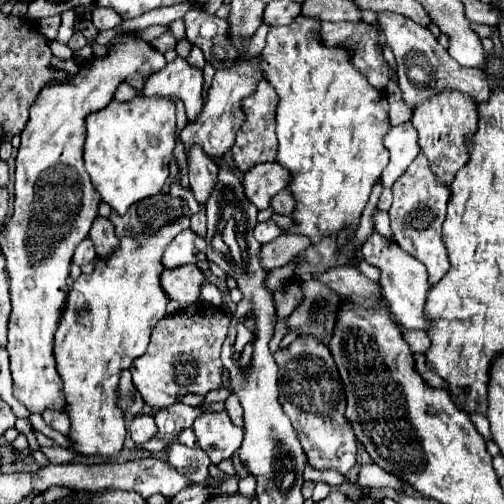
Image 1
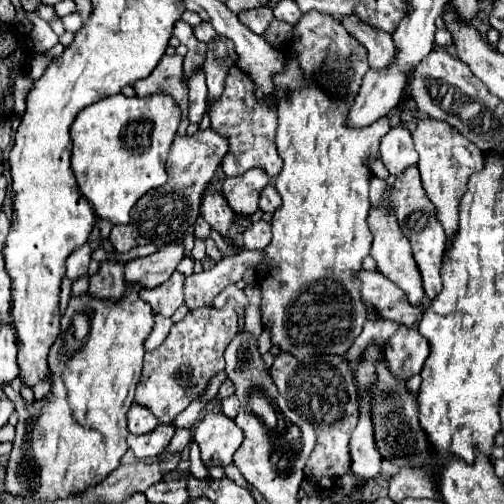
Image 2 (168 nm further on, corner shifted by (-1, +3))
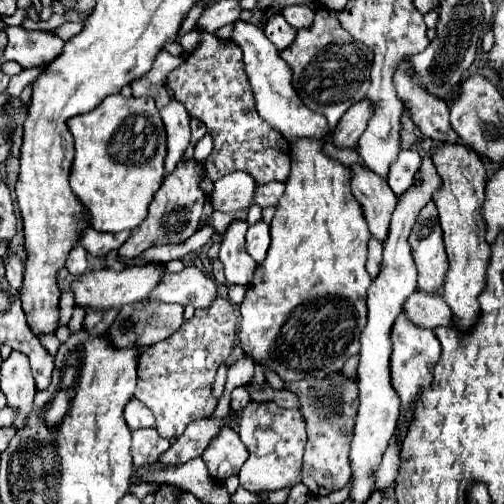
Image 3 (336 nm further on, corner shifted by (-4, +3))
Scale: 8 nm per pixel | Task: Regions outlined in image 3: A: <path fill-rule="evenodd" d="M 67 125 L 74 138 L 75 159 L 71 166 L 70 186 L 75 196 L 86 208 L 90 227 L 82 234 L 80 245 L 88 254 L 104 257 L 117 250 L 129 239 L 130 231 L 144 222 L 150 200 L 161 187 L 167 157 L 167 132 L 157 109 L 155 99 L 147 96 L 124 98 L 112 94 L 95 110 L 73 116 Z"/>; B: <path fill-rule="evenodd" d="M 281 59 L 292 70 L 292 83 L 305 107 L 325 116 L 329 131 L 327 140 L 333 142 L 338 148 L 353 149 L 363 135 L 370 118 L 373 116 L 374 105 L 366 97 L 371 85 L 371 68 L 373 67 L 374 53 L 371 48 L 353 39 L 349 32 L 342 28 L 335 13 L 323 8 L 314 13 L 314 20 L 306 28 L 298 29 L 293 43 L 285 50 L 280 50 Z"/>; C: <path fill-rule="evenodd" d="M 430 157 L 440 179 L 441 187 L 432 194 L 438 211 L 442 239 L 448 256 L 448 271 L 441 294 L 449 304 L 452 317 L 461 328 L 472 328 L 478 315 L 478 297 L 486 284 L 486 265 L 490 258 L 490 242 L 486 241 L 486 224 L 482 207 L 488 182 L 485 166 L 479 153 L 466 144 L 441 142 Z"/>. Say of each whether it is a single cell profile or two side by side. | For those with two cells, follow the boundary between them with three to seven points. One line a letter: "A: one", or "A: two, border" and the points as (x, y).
A: two, border (89, 227), (106, 232), (129, 231)
B: two, border (366, 97), (357, 101), (338, 120), (331, 137), (333, 141)
C: one

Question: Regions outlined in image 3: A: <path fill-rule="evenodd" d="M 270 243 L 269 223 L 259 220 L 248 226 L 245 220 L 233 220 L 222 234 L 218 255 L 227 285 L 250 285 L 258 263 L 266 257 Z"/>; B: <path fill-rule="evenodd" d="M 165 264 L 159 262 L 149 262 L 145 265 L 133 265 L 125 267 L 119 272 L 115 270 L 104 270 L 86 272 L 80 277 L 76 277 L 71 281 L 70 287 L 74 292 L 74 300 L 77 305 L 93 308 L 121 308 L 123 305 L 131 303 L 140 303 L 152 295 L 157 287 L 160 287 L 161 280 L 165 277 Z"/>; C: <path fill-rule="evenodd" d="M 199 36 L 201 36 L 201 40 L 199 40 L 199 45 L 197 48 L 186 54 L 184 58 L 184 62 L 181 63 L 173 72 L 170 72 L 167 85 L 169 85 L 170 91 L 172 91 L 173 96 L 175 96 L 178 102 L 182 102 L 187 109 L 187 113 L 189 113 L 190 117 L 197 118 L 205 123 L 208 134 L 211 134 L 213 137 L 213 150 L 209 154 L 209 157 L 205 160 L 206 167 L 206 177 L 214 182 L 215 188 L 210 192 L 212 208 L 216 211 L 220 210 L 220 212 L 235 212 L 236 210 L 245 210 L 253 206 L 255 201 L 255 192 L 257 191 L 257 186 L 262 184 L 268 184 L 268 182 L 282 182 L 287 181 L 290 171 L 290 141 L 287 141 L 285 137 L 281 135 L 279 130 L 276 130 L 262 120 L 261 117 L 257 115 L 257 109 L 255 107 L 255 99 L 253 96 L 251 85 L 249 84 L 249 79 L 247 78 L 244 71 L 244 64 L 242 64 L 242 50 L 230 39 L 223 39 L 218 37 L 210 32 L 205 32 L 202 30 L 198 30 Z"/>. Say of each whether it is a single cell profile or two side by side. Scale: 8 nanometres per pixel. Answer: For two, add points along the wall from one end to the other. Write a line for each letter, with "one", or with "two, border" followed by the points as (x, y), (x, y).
A: two, border (248, 226), (245, 232), (245, 249), (257, 263)
B: one
C: two, border (214, 182), (225, 174), (241, 170), (246, 171), (257, 185)

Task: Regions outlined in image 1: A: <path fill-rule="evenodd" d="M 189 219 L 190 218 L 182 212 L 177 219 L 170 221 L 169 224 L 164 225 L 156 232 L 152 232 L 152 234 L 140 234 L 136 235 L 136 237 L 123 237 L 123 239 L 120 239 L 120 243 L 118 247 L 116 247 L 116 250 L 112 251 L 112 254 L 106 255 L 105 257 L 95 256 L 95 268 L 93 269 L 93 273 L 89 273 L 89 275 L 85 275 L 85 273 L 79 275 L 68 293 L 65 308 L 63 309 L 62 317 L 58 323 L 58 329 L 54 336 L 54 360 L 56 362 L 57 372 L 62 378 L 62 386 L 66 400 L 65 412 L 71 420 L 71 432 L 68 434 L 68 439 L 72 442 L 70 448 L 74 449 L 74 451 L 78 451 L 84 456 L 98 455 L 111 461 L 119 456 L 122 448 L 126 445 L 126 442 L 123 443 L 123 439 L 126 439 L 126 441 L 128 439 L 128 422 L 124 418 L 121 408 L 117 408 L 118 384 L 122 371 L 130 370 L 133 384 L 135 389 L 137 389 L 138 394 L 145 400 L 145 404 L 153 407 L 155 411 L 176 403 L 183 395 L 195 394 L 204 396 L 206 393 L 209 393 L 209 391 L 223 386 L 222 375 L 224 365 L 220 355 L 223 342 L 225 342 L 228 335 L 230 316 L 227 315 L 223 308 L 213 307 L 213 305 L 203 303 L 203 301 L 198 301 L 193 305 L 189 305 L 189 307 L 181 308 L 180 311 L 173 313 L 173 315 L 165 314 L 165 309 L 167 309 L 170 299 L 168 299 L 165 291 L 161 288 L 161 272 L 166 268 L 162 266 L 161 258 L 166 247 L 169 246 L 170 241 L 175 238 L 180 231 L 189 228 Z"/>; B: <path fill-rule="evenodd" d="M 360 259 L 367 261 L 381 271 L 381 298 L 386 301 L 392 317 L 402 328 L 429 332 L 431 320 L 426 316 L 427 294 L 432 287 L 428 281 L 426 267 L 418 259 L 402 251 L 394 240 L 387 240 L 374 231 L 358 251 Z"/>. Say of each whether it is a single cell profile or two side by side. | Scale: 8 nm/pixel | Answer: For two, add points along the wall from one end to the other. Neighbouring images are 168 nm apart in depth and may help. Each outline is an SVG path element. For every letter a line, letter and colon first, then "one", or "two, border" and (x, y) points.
A: two, border (165, 315), (152, 328), (146, 349), (131, 364), (130, 369)
B: one

